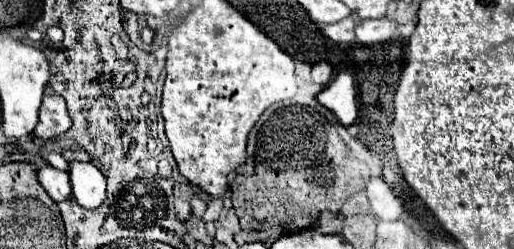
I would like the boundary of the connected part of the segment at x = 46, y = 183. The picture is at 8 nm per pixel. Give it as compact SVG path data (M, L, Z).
M42 167L38 171L38 179L42 183L42 187L46 189L46 193L56 201L68 201L72 197L72 183L70 183L70 173L68 171L60 171L54 167Z

